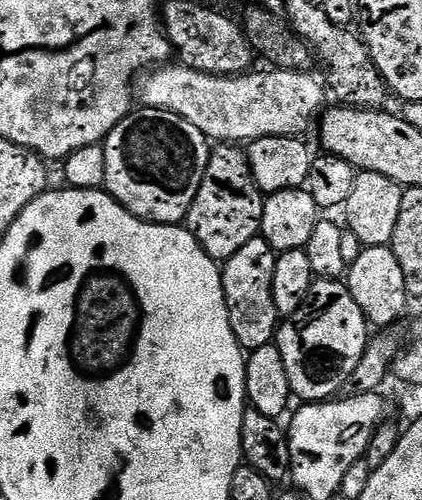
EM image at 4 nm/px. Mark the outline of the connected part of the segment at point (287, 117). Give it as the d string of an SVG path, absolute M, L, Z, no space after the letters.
M159 65L137 84L136 95L137 98L138 95L142 98L141 106L163 107L166 111L176 113L180 117L184 117L184 121L192 121L192 125L196 125L196 129L200 129L200 133L204 133L207 139L217 141L219 144L246 145L264 137L305 136L305 131L313 123L315 126L316 120L324 110L322 102L328 99L327 88L319 80L318 84L312 76L306 75L310 73L305 70L266 70L270 71L254 69L241 75L209 75L181 65Z

